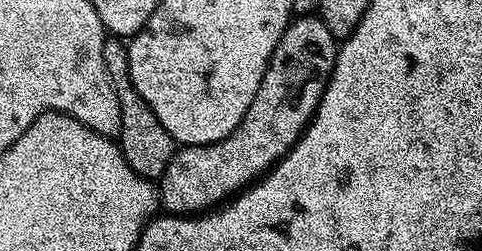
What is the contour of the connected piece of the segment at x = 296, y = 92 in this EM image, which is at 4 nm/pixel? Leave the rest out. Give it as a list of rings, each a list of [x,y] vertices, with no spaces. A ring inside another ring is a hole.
[[[295,17],[286,27],[284,36],[280,36],[272,52],[270,67],[264,72],[264,80],[260,80],[260,88],[256,88],[256,96],[252,96],[252,104],[248,104],[248,112],[244,112],[244,120],[240,120],[240,124],[233,132],[216,144],[183,146],[175,149],[168,168],[164,168],[156,186],[161,209],[166,214],[179,216],[197,216],[209,212],[234,195],[242,193],[246,187],[253,186],[267,170],[276,166],[278,161],[298,143],[298,139],[314,119],[314,113],[318,110],[330,74],[334,70],[335,57],[336,40],[332,32],[328,32],[321,17]]]

